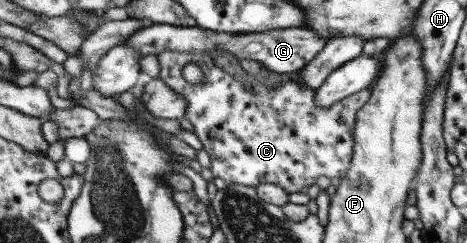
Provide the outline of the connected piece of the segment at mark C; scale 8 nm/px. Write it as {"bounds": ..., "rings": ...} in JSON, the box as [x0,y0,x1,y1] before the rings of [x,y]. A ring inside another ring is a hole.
{"bounds":[158,50,369,193],"rings":[[[167,50],[161,52],[158,58],[161,64],[160,78],[173,91],[181,93],[189,103],[186,119],[194,126],[192,133],[198,137],[211,157],[210,170],[215,178],[223,180],[227,185],[259,187],[262,184],[275,183],[289,193],[306,193],[307,187],[313,185],[319,177],[337,177],[341,180],[348,174],[355,142],[356,114],[369,99],[369,88],[347,95],[331,106],[317,106],[313,102],[314,89],[299,82],[296,74],[275,87],[273,81],[267,85],[251,75],[249,82],[237,80],[239,77],[220,68],[207,52]],[[189,63],[202,69],[204,77],[200,82],[189,83],[183,77],[183,69]]]}

